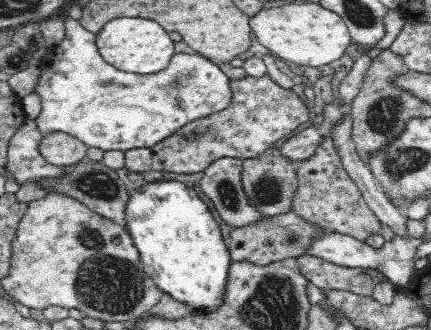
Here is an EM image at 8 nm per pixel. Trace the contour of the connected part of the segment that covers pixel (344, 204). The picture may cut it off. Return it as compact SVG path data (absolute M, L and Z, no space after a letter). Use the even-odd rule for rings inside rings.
M324 137L316 153L308 159L300 160L296 168L299 188L292 200L292 211L308 219L308 222L320 223L324 230L354 237L362 242L374 234L381 235L381 223L368 208L358 186L344 169L332 137Z

